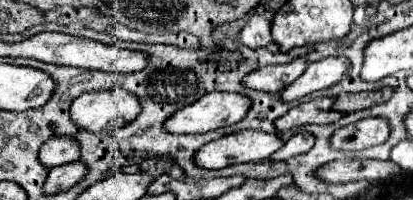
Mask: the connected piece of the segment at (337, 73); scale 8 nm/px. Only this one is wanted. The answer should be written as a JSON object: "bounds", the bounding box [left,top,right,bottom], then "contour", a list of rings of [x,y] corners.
{"bounds":[281,57,349,103],"contour":[[[329,57],[317,63],[307,65],[305,73],[295,79],[289,87],[285,87],[285,91],[281,91],[281,101],[283,103],[293,103],[299,101],[305,95],[311,95],[315,91],[327,89],[335,83],[339,83],[341,79],[345,79],[349,73],[349,63],[345,63],[345,59],[337,59],[337,57]]]}

